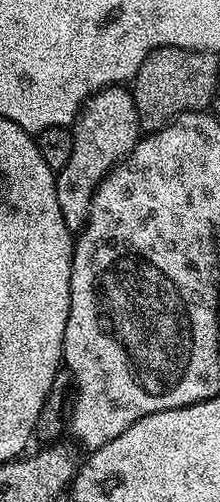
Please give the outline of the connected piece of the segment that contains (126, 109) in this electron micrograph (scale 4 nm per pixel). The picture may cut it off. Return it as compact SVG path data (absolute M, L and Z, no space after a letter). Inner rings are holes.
M124 86L104 87L85 102L73 131L71 161L67 161L65 168L56 172L55 197L59 201L59 213L63 213L63 221L69 231L77 233L84 227L99 185L118 163L132 153L142 134L137 106Z

